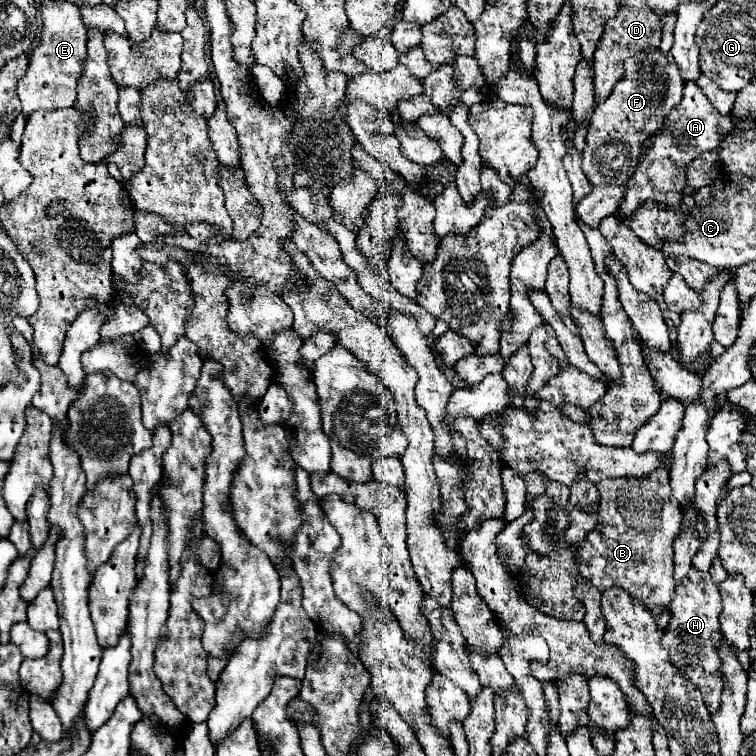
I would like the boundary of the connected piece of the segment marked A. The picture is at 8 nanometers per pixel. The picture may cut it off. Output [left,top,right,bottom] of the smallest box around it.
[616,83,734,217]

